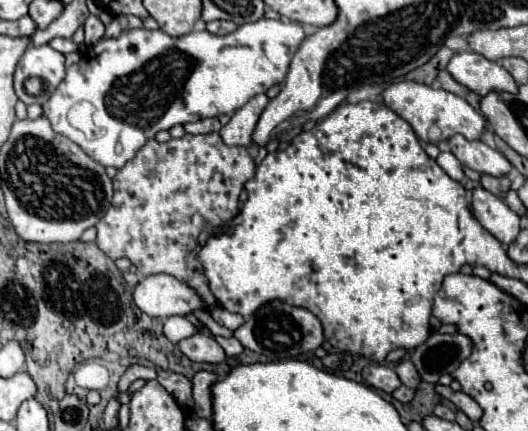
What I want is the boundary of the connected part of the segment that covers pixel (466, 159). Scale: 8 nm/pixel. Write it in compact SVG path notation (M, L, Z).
M454 134L448 138L448 148L462 166L468 166L480 174L504 176L512 170L512 164L504 158L504 154L492 150L482 140L466 140L462 134Z

